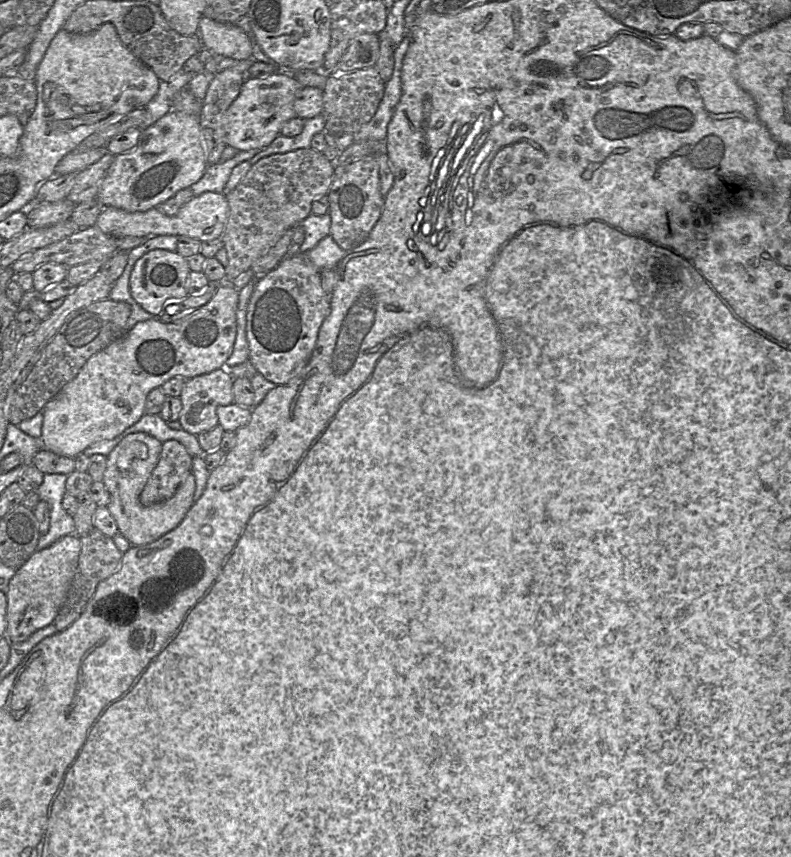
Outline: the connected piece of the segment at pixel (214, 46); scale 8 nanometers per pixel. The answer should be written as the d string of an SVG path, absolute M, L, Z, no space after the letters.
M203 16L199 22L198 36L202 48L211 50L215 56L236 60L252 58L251 41L236 23L220 22Z

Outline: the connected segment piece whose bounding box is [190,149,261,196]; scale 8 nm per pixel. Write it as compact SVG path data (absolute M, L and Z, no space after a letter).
M261 150L239 151L238 154L224 162L208 165L202 177L190 186L194 195L197 196L207 191L223 193L232 169L239 163L248 161L259 151Z

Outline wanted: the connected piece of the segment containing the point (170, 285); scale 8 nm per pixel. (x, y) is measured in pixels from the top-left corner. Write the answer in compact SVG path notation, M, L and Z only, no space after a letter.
M151 250L134 264L130 275L130 293L145 311L154 316L160 316L166 301L170 302L172 299L188 296L187 277L189 271L187 259L177 251Z

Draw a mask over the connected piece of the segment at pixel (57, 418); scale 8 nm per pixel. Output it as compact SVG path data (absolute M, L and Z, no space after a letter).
M227 282L211 284L217 285L213 297L186 318L175 323L164 323L158 317L138 322L121 338L92 355L76 377L43 407L44 449L74 458L91 445L111 440L138 422L145 413L149 392L170 378L189 379L225 367L236 339L239 290Z

